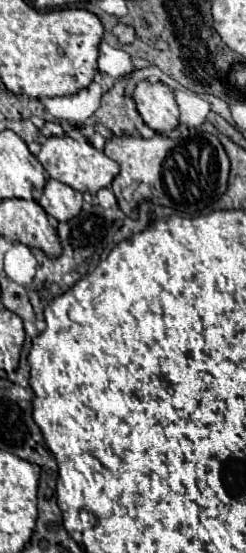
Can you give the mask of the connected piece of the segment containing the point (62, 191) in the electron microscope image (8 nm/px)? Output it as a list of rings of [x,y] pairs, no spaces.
[[[48,179],[44,193],[38,201],[44,211],[48,215],[52,215],[58,221],[68,221],[72,217],[76,217],[82,211],[82,193],[74,191],[72,187],[56,181],[56,179]]]

